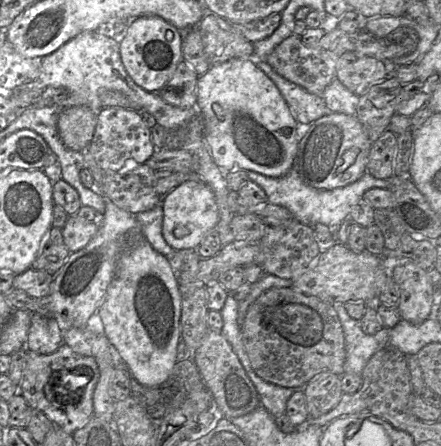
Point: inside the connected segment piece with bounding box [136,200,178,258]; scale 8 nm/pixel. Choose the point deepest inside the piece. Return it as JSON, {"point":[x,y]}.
{"point":[150,222]}

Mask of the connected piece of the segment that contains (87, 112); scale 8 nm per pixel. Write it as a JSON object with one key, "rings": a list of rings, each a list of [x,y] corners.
{"rings":[[[86,105],[67,107],[57,114],[56,126],[62,143],[75,151],[85,149],[96,125],[96,113]]]}

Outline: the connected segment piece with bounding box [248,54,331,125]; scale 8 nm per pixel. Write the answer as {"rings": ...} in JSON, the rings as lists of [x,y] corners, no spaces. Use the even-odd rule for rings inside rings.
{"rings":[[[254,54],[250,55],[248,59],[263,70],[275,84],[299,125],[309,125],[331,112],[320,95],[309,93],[302,87],[286,80],[277,74],[265,62],[265,59],[260,59]]]}

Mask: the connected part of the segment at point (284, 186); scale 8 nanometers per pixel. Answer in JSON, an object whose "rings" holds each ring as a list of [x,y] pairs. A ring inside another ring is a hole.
{"rings":[[[293,167],[280,177],[269,177],[255,171],[245,171],[247,171],[249,180],[255,182],[264,190],[269,203],[288,209],[294,219],[308,226],[322,223],[328,227],[337,227],[341,222],[350,217],[352,208],[363,198],[367,190],[371,188],[389,188],[388,179],[374,178],[368,172],[365,172],[355,182],[344,187],[322,190],[307,186]]]}

